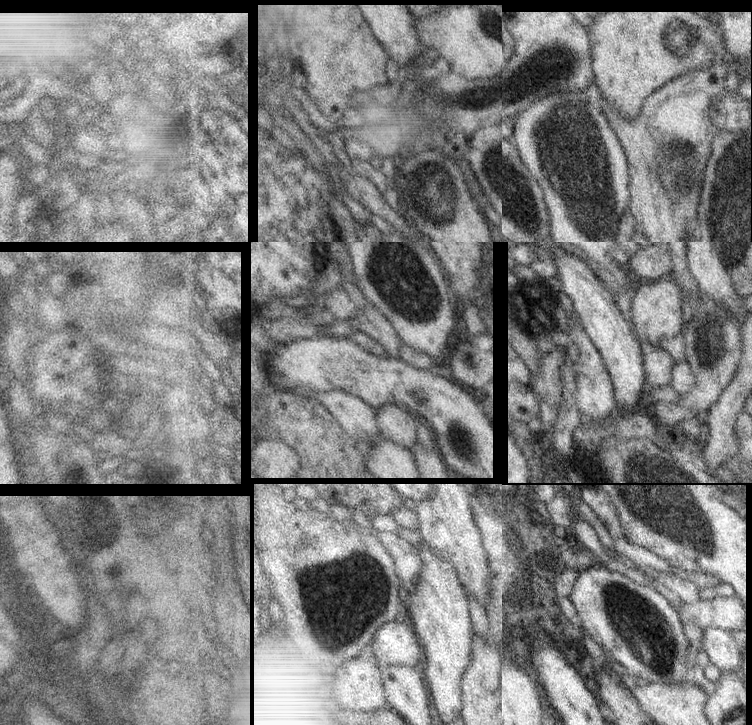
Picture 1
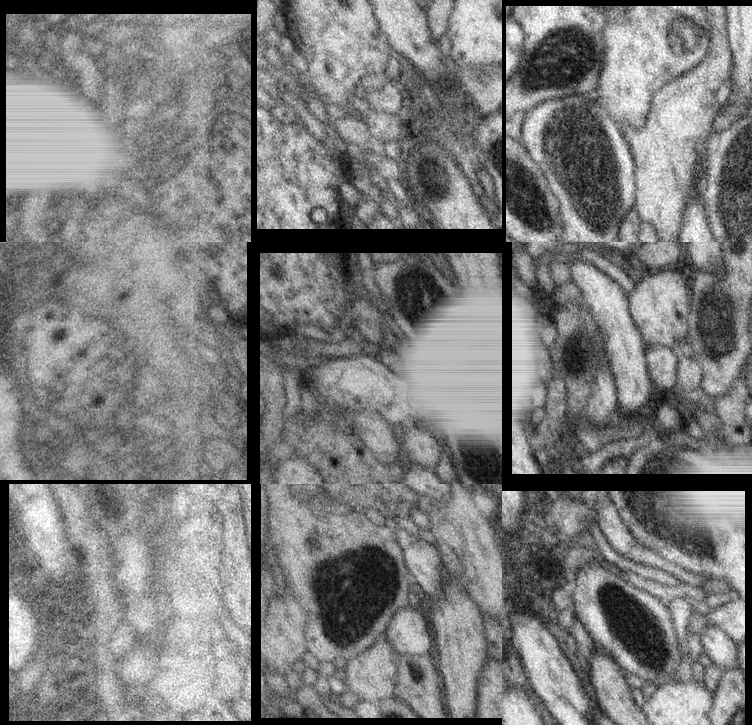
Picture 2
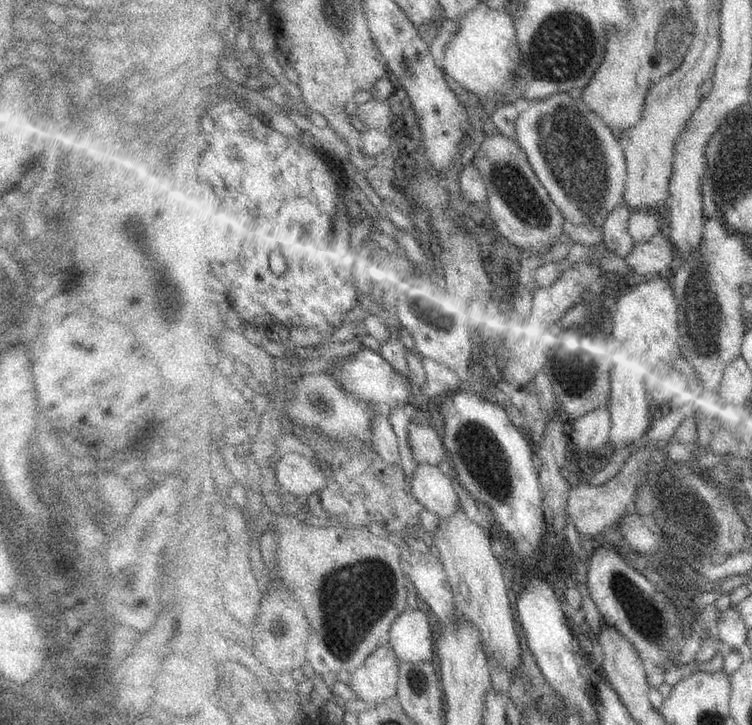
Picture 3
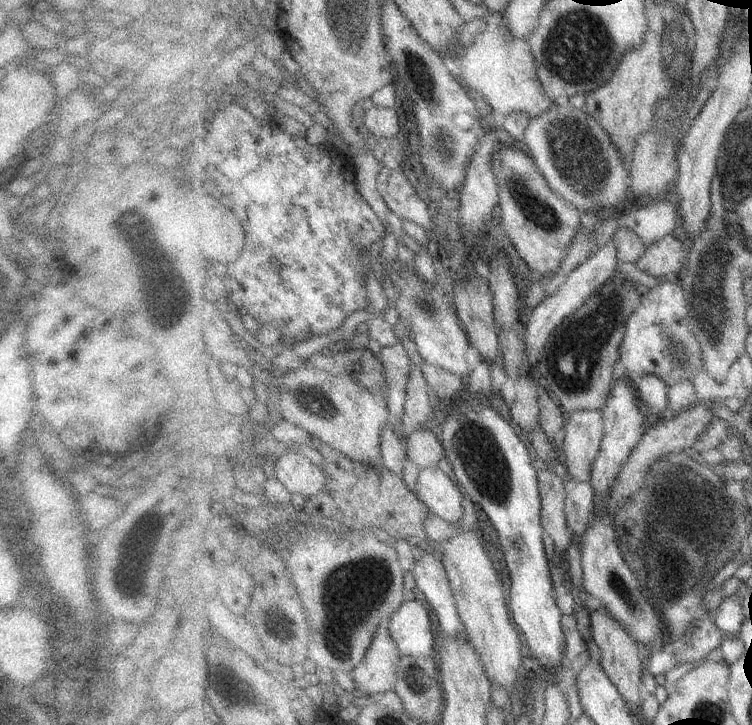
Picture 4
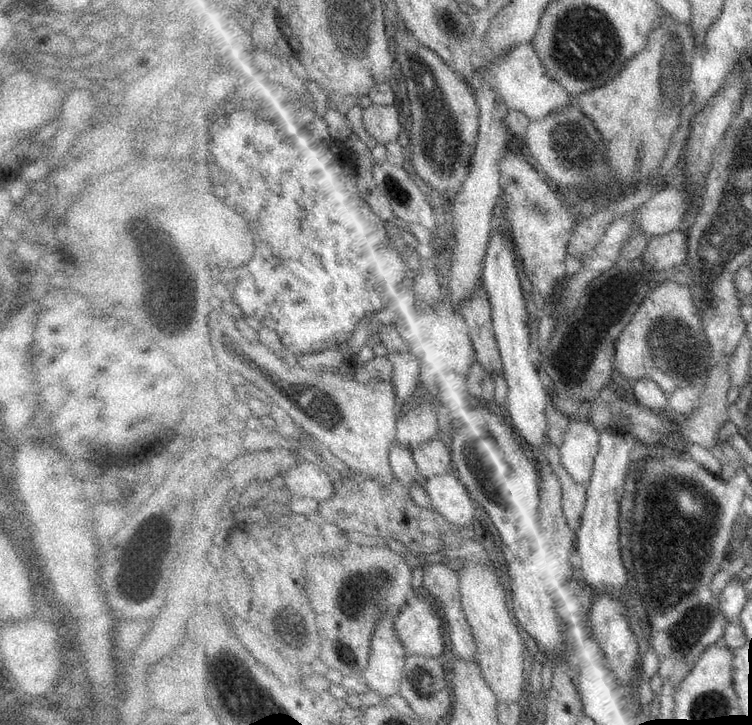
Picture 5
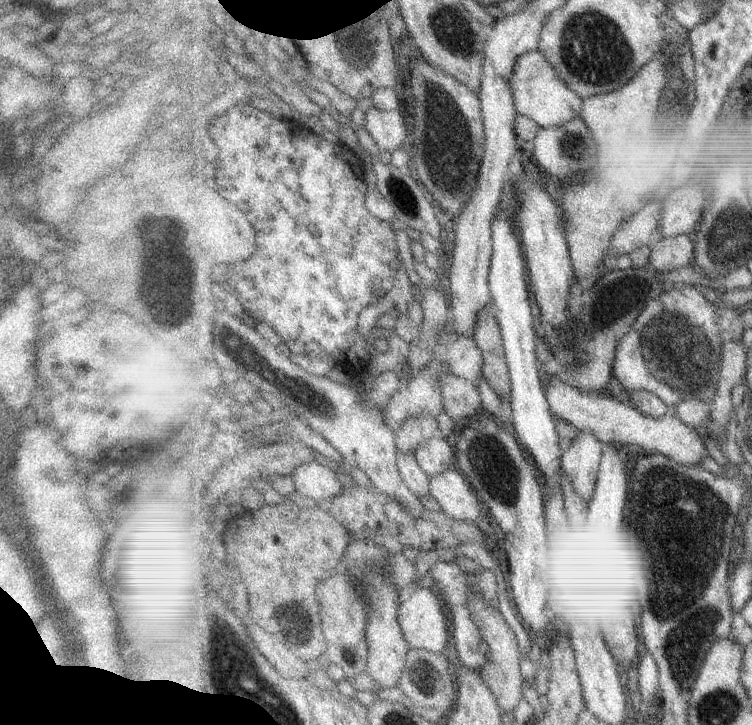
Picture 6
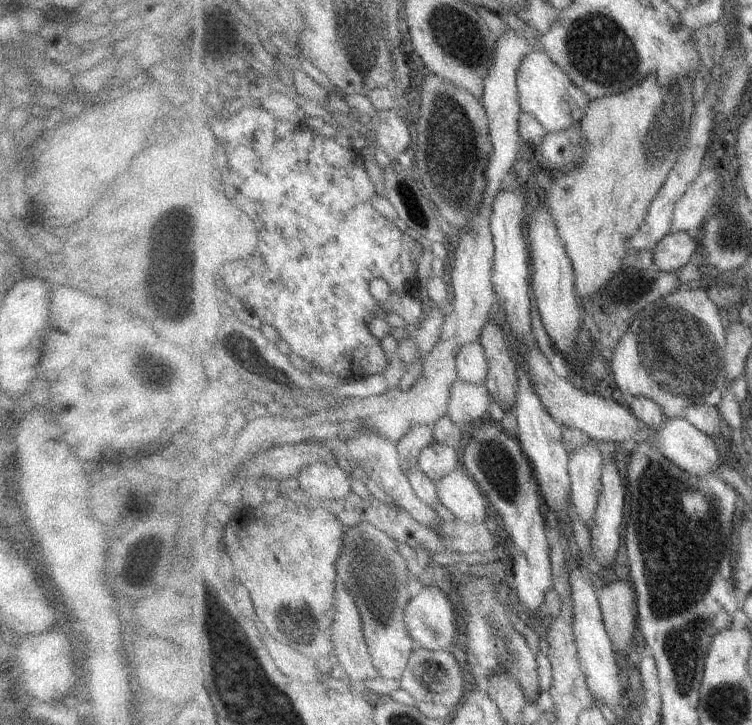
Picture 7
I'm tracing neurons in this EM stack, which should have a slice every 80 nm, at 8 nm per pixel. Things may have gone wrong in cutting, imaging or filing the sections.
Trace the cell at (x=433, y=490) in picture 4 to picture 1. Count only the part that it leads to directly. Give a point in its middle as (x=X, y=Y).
(x=396, y=466)

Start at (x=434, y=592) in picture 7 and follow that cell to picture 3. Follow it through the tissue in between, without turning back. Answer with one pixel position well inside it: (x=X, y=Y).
(x=412, y=637)

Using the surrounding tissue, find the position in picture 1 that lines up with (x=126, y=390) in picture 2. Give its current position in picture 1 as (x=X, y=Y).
(x=120, y=404)

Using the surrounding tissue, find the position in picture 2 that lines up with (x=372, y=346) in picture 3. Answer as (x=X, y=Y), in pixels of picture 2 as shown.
(x=375, y=355)

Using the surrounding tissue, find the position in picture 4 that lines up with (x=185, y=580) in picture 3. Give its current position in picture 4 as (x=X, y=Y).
(x=179, y=578)

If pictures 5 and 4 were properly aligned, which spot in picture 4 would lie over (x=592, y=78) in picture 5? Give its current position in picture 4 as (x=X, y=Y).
(x=594, y=82)

